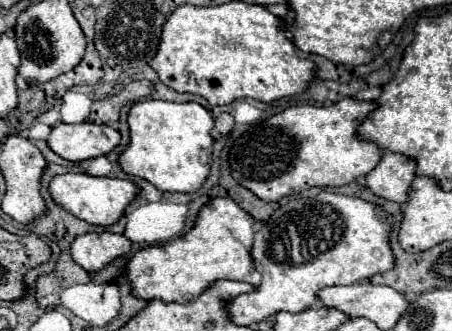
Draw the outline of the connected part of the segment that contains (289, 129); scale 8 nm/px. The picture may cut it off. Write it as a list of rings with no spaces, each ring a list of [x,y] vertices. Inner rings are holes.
[[[345,97],[327,107],[297,105],[245,131],[229,151],[233,177],[263,201],[279,201],[307,187],[341,187],[371,173],[381,149],[357,135],[363,119],[377,109],[375,101]]]

